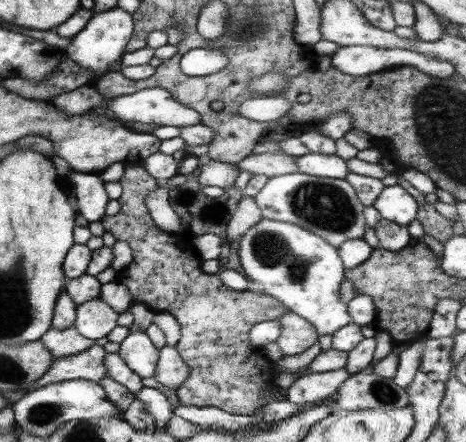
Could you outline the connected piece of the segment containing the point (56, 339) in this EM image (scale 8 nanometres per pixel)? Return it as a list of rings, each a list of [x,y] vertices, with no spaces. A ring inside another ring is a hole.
[[[74,325],[69,328],[51,327],[40,340],[51,352],[53,358],[77,354],[95,344],[95,341],[88,340],[79,334]]]

